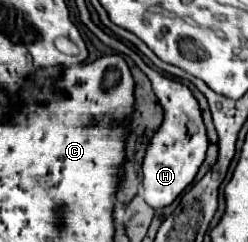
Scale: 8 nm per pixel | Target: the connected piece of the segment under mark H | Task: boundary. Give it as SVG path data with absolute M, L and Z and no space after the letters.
M115 39L113 49L129 55L135 61L135 65L149 77L149 81L153 83L153 91L159 99L159 105L163 107L163 123L157 129L157 133L151 137L147 151L145 151L145 159L143 159L143 177L145 177L143 179L143 199L153 209L161 209L161 207L167 207L169 203L173 203L175 197L193 181L199 165L205 159L209 141L207 141L201 109L187 85L183 85L181 81L173 81L173 79L157 73L149 65L145 65L143 59L137 55L137 51L127 47L119 39Z

